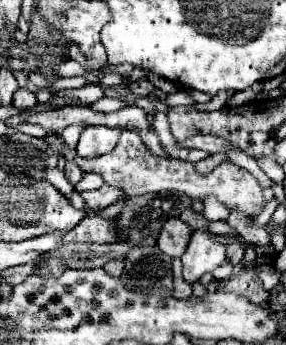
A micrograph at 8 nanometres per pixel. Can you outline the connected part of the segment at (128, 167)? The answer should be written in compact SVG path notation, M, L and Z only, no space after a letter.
M123 131L119 137L119 143L115 145L115 149L111 153L105 153L101 157L95 157L93 161L81 161L81 157L77 157L75 151L65 151L65 147L61 145L61 137L57 133L49 133L45 137L49 141L49 145L53 145L53 149L57 149L59 153L63 153L67 159L73 159L77 165L81 165L83 171L95 171L99 173L107 185L119 187L123 189L129 197L133 195L145 195L145 193L159 193L159 191L179 191L189 195L191 199L205 199L209 195L217 197L225 209L229 213L237 211L249 219L255 219L261 215L263 207L265 207L265 197L263 197L263 187L259 185L259 181L245 169L241 169L239 165L231 163L231 161L223 161L221 165L215 167L213 173L209 173L207 177L199 175L195 171L195 167L189 161L181 161L181 159L167 159L167 157L157 157L153 155L141 141L141 137L133 131Z

